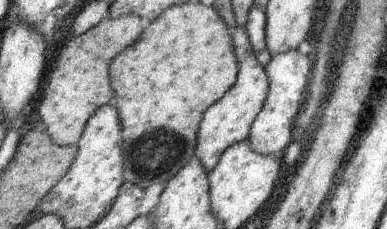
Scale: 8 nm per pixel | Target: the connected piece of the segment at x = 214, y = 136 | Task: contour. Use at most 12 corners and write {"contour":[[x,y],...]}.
{"contour":[[235,27],[236,85],[206,111],[198,158],[210,173],[249,139],[269,75],[247,29]]}

